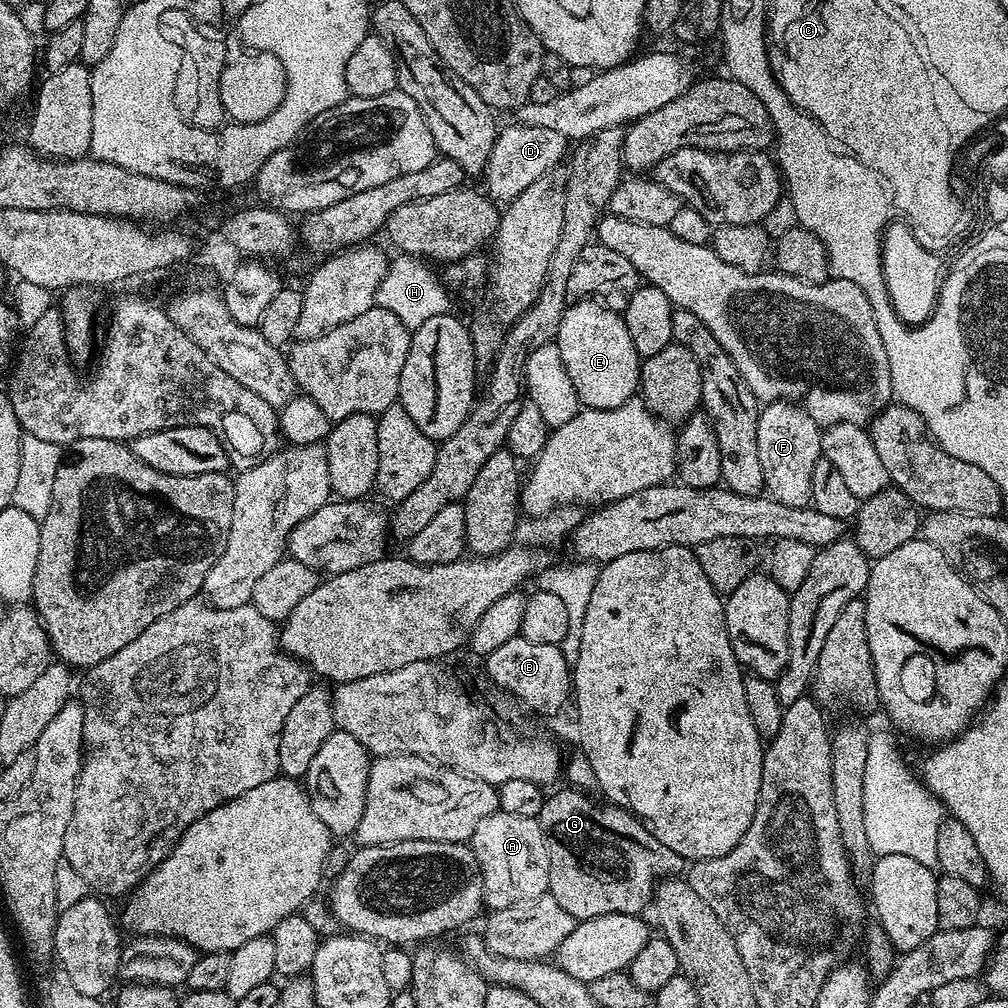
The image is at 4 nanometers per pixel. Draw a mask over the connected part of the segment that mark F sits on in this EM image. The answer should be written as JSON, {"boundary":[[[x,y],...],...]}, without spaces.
{"boundary":[[[773,400],[761,407],[758,418],[758,462],[762,462],[762,474],[764,475],[764,487],[767,495],[771,496],[773,500],[782,502],[786,506],[809,507],[812,499],[814,466],[822,459],[820,451],[821,431],[821,425],[816,424],[795,402]]]}

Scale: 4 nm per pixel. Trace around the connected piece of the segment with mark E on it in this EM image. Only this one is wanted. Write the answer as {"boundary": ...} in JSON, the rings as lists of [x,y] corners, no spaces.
{"boundary":[[[594,302],[569,303],[562,314],[562,326],[558,326],[554,342],[562,354],[562,366],[566,366],[566,374],[570,374],[570,382],[574,382],[574,390],[583,407],[610,410],[622,406],[637,395],[642,358],[634,350],[634,342],[630,342],[630,330],[626,330],[621,313],[611,312],[609,308]]]}

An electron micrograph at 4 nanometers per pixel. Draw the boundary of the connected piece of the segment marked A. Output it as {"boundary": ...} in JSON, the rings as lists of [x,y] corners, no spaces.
{"boundary":[[[497,810],[478,822],[470,847],[480,863],[480,875],[484,878],[484,903],[489,909],[520,904],[523,900],[532,900],[548,892],[550,854],[539,819],[518,818],[518,814]]]}

